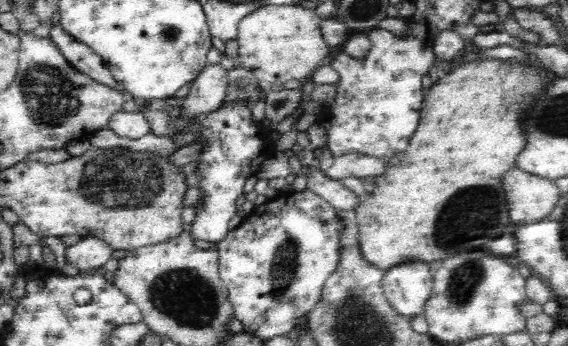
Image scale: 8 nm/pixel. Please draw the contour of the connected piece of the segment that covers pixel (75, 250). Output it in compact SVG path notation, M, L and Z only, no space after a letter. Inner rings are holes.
M85 236L66 249L66 257L77 267L80 273L94 272L103 266L114 249L102 239Z

